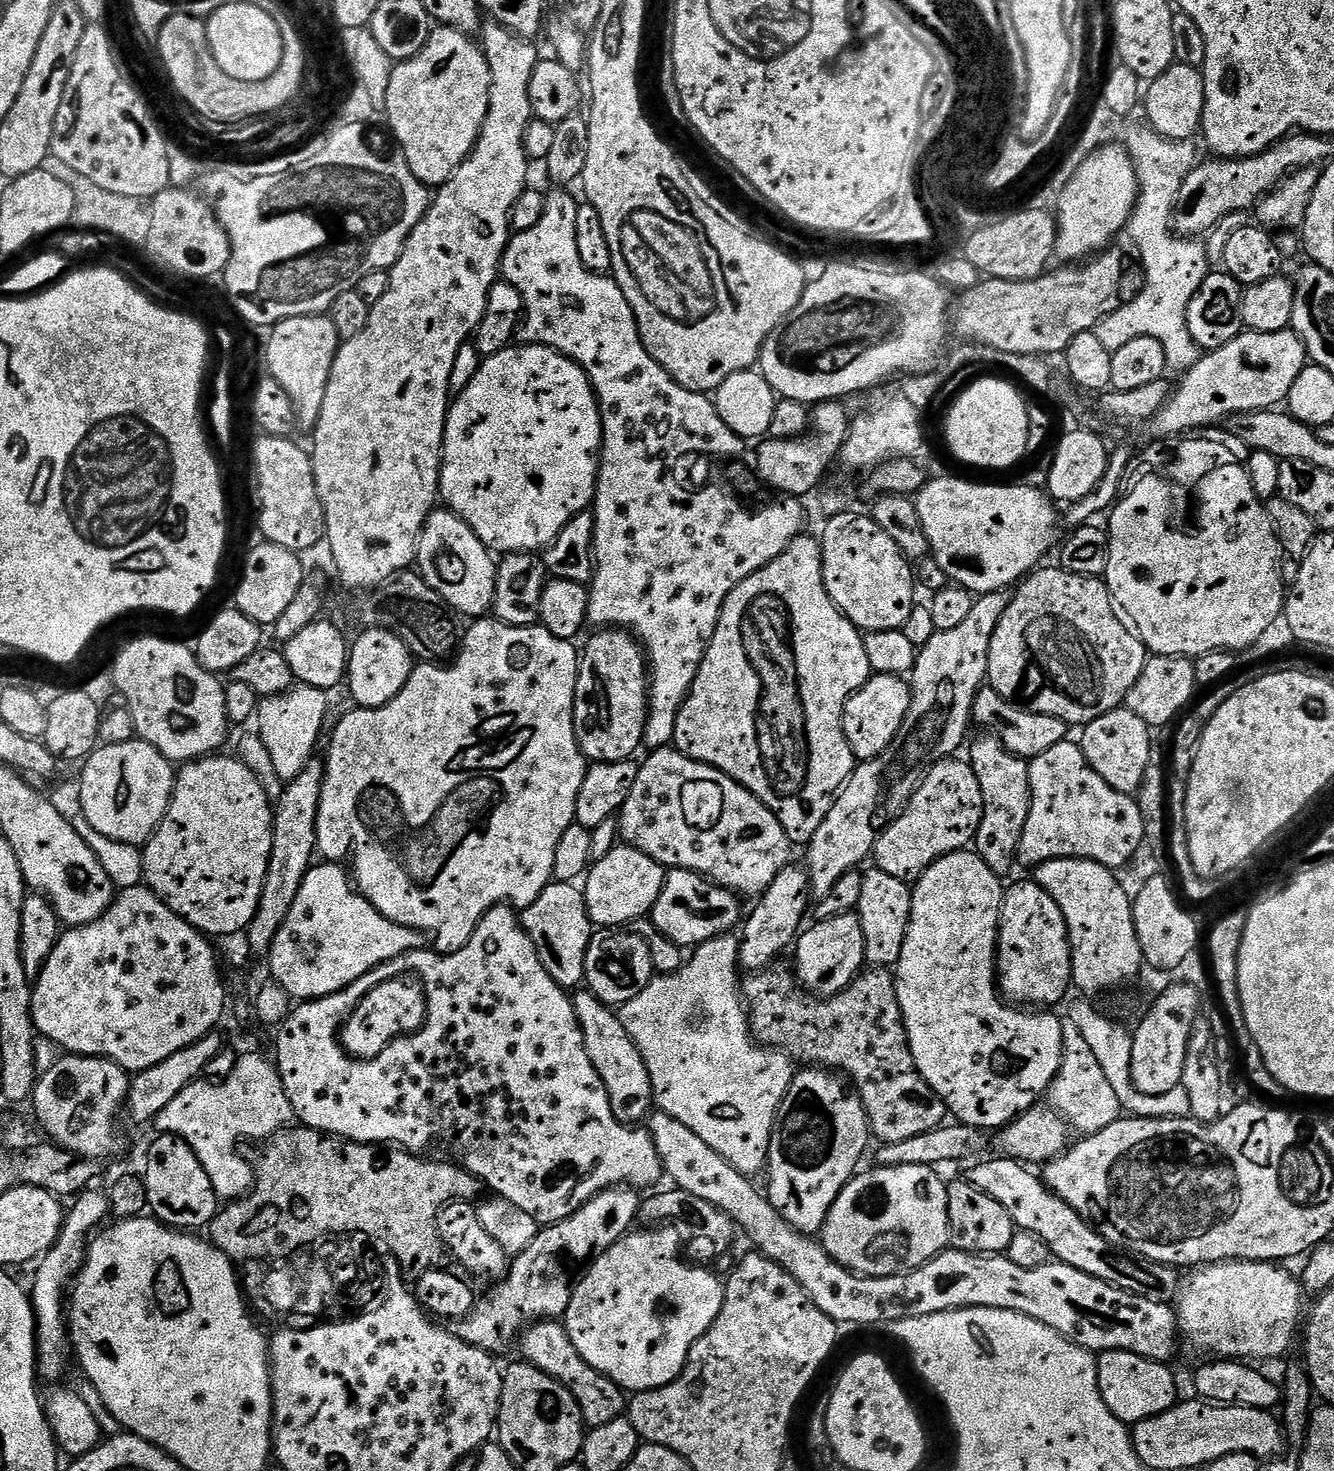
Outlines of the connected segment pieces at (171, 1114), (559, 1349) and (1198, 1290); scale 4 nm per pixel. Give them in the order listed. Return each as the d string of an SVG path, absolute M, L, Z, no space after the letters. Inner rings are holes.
M256 1052L237 1055L234 1070L222 1080L199 1078L188 1084L165 1109L157 1114L157 1133L181 1136L198 1154L198 1162L210 1174L210 1182L220 1202L248 1195L254 1183L254 1168L236 1153L240 1136L275 1137L289 1127L290 1105L284 1095L280 1071L271 1059Z
M563 1323L533 1324L525 1331L518 1348L519 1351L524 1351L523 1359L527 1363L566 1385L570 1394L576 1399L576 1404L580 1408L580 1416L589 1429L606 1426L606 1422L614 1422L625 1415L625 1389L617 1386L608 1376L603 1376L598 1370L594 1370L594 1366L590 1366L586 1362L586 1358L582 1358L582 1354L578 1354L574 1342L570 1342Z
M1223 1260L1221 1264L1197 1267L1193 1271L1196 1273L1183 1281L1174 1304L1183 1343L1185 1340L1196 1352L1212 1352L1208 1354L1216 1358L1251 1358L1256 1361L1282 1355L1291 1346L1300 1324L1302 1289L1294 1276L1276 1268L1279 1267L1275 1263L1259 1260Z

